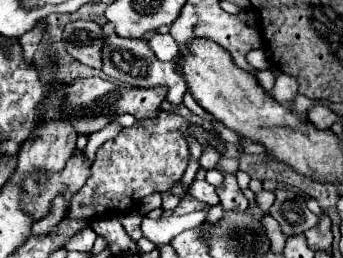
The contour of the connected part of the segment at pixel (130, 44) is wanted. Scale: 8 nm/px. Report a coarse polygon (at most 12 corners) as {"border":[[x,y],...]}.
{"border":[[106,29],[102,71],[132,87],[168,87],[180,103],[180,59],[158,61],[146,39]]}

